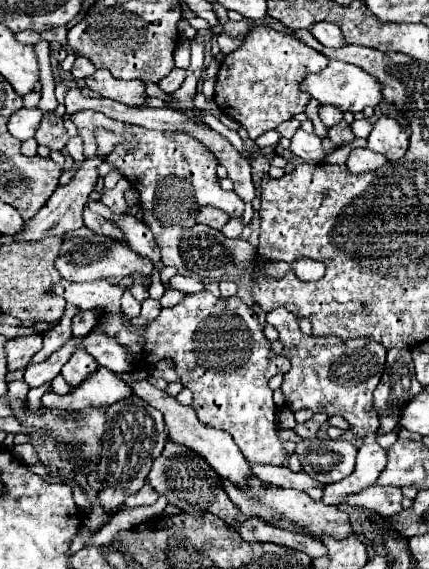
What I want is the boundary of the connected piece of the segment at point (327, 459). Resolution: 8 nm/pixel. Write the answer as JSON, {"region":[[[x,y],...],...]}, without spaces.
{"region":[[[301,439],[295,445],[299,463],[307,475],[323,485],[335,483],[351,475],[355,467],[357,447],[343,439]]]}

